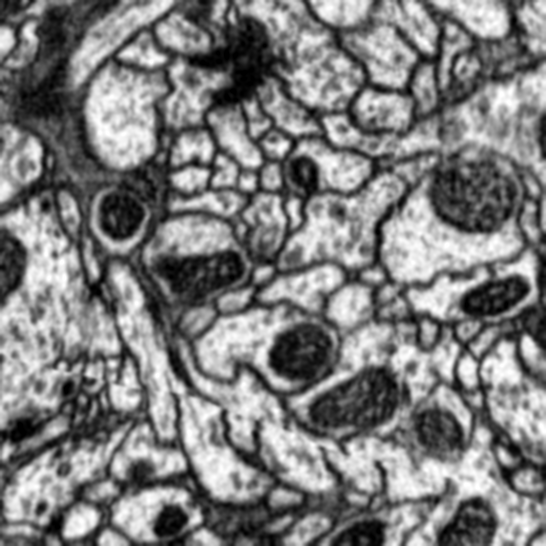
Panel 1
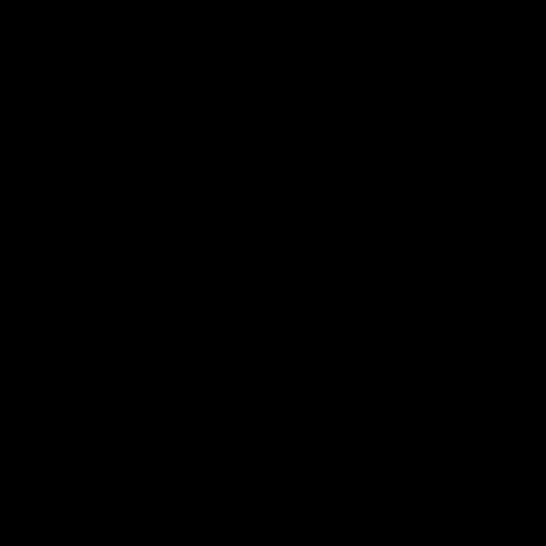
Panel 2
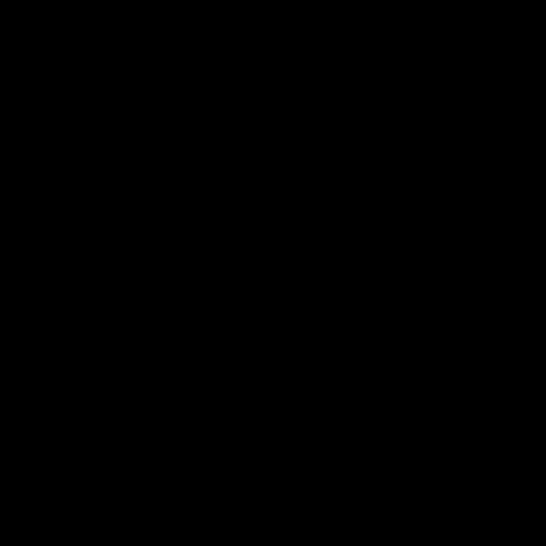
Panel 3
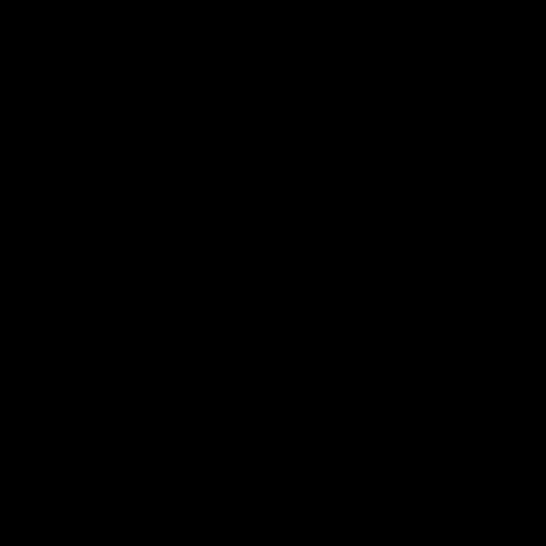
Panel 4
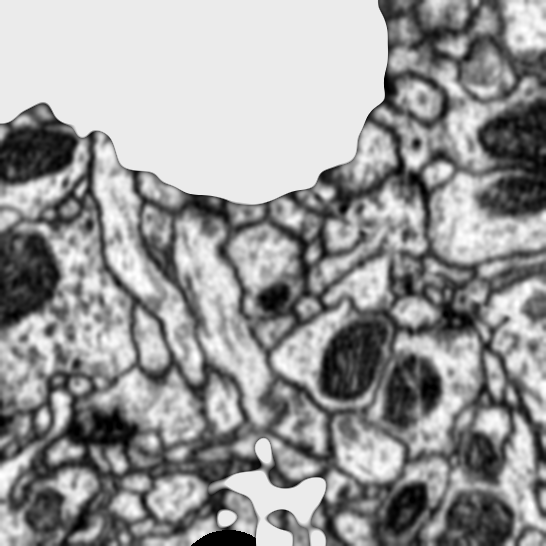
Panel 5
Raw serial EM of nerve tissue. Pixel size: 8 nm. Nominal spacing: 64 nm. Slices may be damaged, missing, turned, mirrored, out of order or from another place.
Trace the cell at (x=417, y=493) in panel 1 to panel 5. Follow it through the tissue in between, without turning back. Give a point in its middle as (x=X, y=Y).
(x=372, y=456)

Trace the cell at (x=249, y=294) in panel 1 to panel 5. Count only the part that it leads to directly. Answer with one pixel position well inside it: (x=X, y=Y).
(x=308, y=307)

